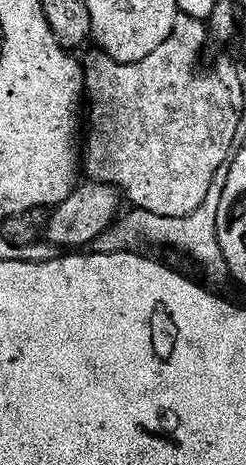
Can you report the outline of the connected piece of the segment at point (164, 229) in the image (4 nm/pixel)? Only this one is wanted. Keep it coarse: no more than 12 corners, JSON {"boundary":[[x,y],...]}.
{"boundary":[[226,175],[206,205],[183,218],[131,209],[98,237],[102,252],[137,242],[167,246],[225,275],[215,210]]}

